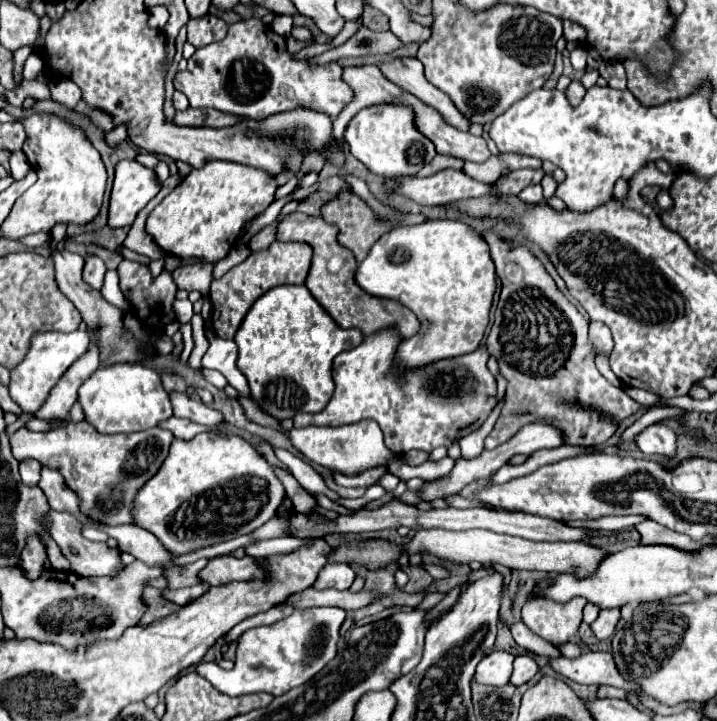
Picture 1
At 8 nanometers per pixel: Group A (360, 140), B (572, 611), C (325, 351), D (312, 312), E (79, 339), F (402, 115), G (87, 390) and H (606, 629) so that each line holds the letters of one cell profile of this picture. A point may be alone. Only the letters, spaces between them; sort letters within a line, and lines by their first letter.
A F
B
C D
E
G
H

